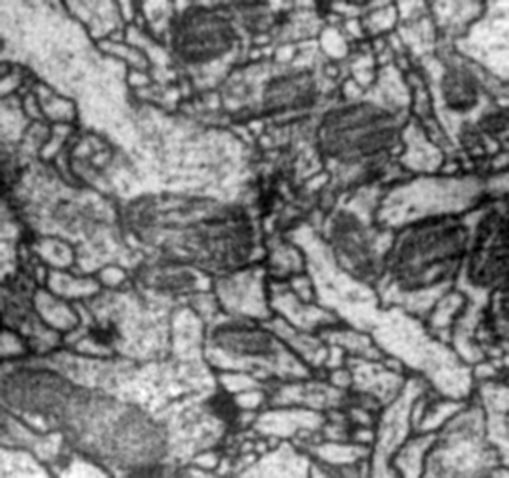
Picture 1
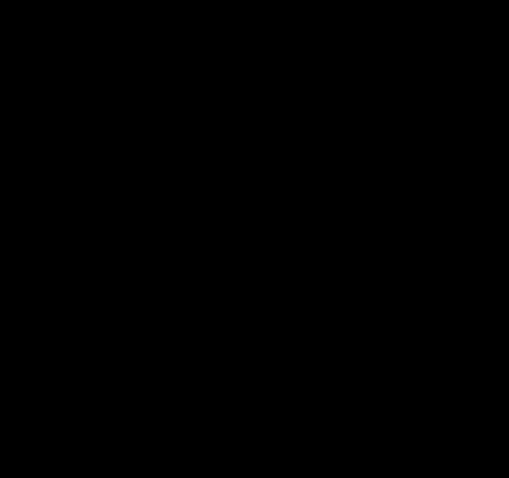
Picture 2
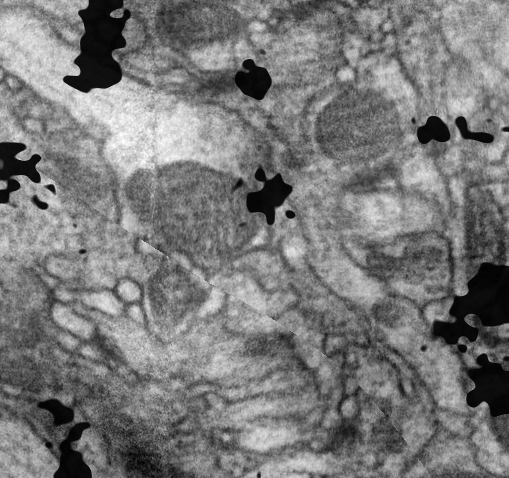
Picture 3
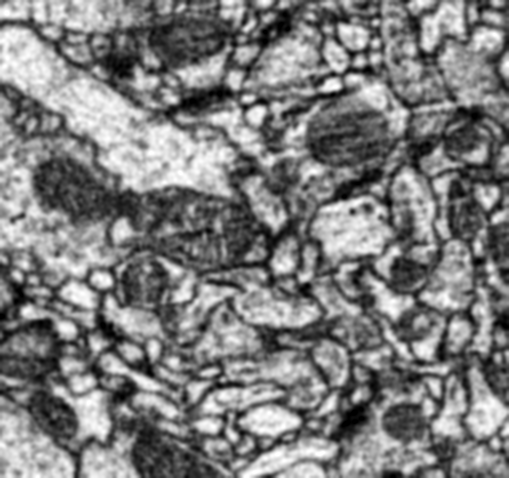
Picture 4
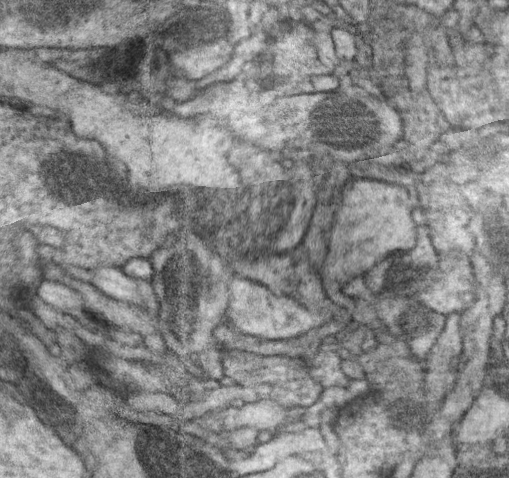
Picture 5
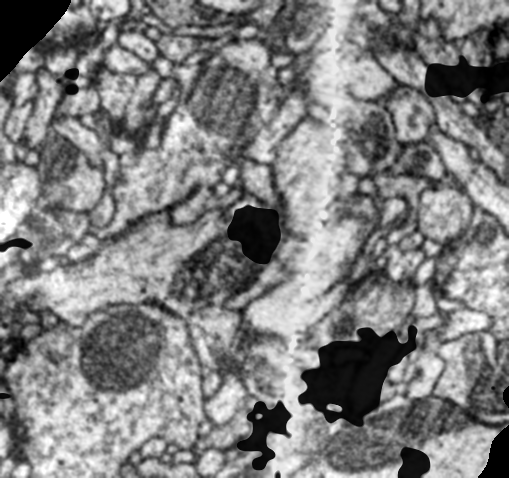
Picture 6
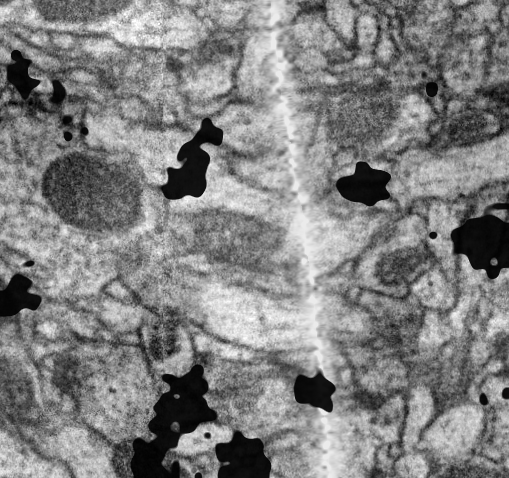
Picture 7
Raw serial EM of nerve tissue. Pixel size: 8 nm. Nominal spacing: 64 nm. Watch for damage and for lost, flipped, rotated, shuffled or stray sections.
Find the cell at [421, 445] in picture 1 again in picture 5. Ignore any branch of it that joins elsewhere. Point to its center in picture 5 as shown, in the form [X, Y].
[478, 321]

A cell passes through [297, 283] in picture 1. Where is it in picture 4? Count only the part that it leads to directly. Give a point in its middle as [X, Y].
[286, 259]

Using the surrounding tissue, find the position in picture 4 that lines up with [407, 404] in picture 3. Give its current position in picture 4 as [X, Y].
[438, 409]

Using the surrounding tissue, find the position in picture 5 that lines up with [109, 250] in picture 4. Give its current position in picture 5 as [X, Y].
[149, 239]

